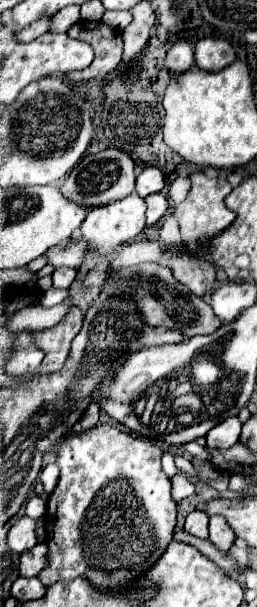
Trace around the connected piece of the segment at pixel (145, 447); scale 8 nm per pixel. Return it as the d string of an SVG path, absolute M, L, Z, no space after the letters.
M101 423L85 433L69 433L59 445L57 465L61 469L59 483L47 499L47 513L43 517L49 563L37 579L47 587L65 579L87 577L93 585L119 591L161 557L175 529L177 503L171 497L171 481L161 469L161 449L129 431Z

